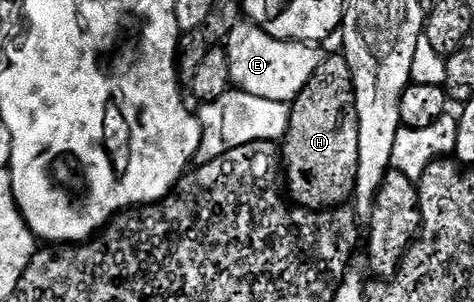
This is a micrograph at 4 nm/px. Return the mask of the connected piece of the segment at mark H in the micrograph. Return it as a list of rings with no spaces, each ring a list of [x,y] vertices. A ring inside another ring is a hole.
[[[343,55],[325,56],[324,62],[310,75],[310,83],[291,102],[288,134],[282,142],[282,177],[292,180],[292,190],[306,209],[339,209],[353,200],[358,179],[359,123],[355,87],[350,67]]]

